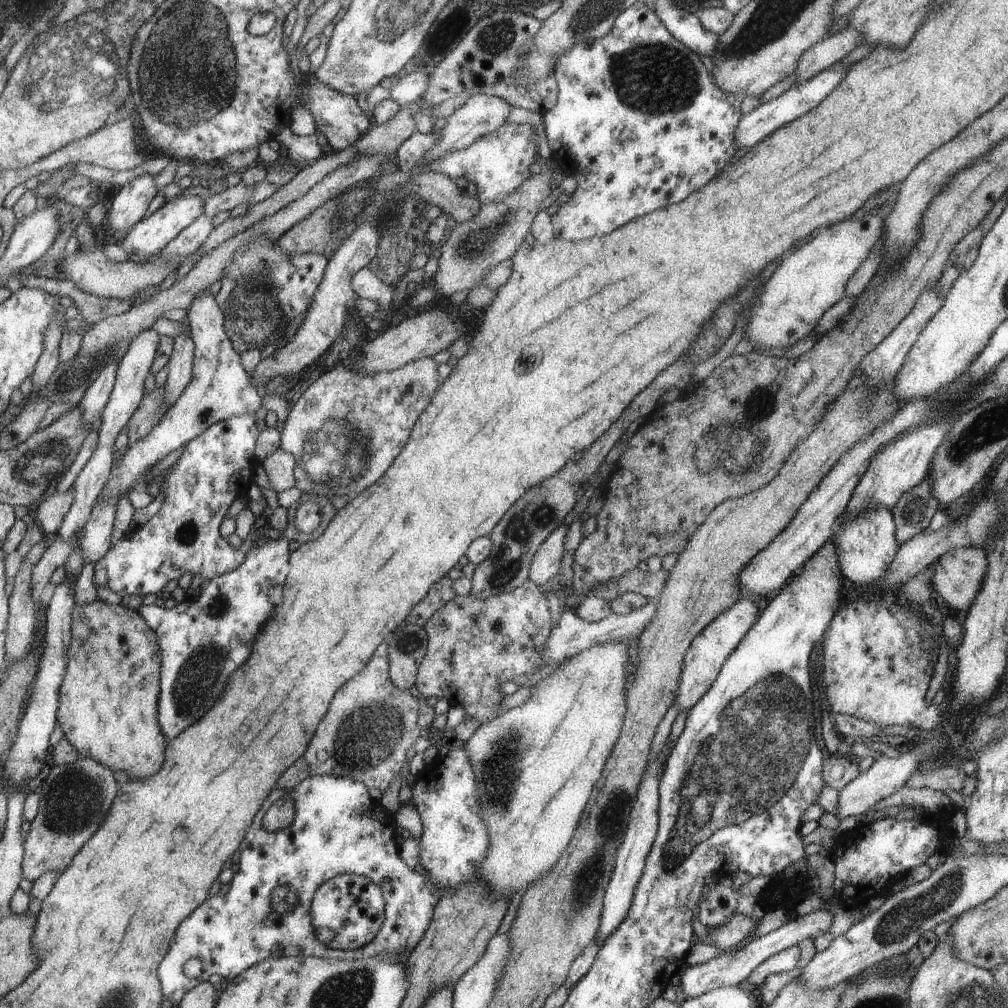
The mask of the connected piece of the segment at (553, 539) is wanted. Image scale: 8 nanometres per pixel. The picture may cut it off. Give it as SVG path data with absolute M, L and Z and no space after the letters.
M563 524L556 527L552 534L540 544L530 563L528 580L534 584L547 586L550 578L557 577L563 554L566 552L564 537L567 530L568 527L563 526Z

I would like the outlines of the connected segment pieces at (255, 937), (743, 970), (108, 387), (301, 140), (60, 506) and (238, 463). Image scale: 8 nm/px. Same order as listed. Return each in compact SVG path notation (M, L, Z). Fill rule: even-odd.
M316 775L307 779L304 779L302 783L296 785L291 792L287 792L284 789L280 789L275 787L276 792L272 792L272 796L268 796L268 804L264 804L266 806L266 810L276 802L279 798L284 798L286 793L290 793L291 797L294 800L294 808L295 808L295 816L293 822L284 829L279 829L274 832L268 832L261 825L261 817L256 816L256 824L252 825L252 832L248 833L248 840L244 840L244 848L240 848L240 862L238 862L235 867L235 873L233 879L230 881L230 888L224 896L216 895L211 899L206 900L204 904L201 904L192 912L191 915L188 915L184 920L182 920L182 924L180 924L180 932L176 932L176 936L172 938L172 942L170 944L170 948L167 952L166 958L168 960L164 960L164 964L160 964L160 984L163 984L164 996L168 1002L171 1004L179 1003L180 1000L183 999L183 996L187 994L188 991L191 991L198 984L208 981L208 978L212 974L219 974L222 978L225 978L226 982L230 982L238 976L242 975L244 971L247 971L250 967L258 964L258 962L264 960L264 958L270 958L270 956L316 956L322 957L325 959L341 959L342 961L352 961L353 959L367 959L373 956L379 955L392 955L393 953L397 953L398 955L403 955L402 958L406 960L407 956L415 950L418 943L421 941L421 938L426 934L426 931L429 930L431 926L432 919L434 919L435 908L438 906L438 898L441 897L441 890L438 888L437 884L434 884L428 876L425 874L418 874L418 870L414 872L414 870L410 870L410 866L406 863L403 858L398 856L398 844L394 842L394 834L396 834L396 827L394 826L394 820L392 820L392 816L380 806L380 802L377 800L372 800L370 796L368 796L368 788L363 782L352 780L348 777L339 777L334 775ZM344 872L348 872L348 874L360 874L360 876L369 878L370 880L374 880L376 884L380 885L382 889L382 894L385 900L385 919L382 923L382 928L378 931L378 934L374 936L370 943L365 944L363 947L354 950L335 950L324 946L318 938L316 938L316 930L314 930L314 926L312 926L312 922L310 922L310 902L312 902L312 896L314 896L314 892L316 892L316 888L322 884L322 882L326 882L326 880L330 880L330 878L334 878L334 876L338 876L338 874L344 874ZM272 882L288 882L288 888L290 890L294 890L296 894L298 894L298 906L294 908L294 912L288 912L288 914L280 914L280 916L276 916L276 920L272 920L272 908L270 908L270 896L272 896ZM190 958L200 958L203 964L203 973L202 976L198 978L188 978L186 974L184 974L184 964L186 964L186 960L190 960Z
M821 908L820 910L816 910L804 916L797 915L796 919L791 919L780 928L756 940L752 940L747 946L742 948L742 950L734 952L734 954L721 955L720 957L715 957L702 964L690 965L680 974L682 992L684 992L686 998L693 999L706 994L708 991L719 989L723 986L740 984L767 958L796 945L800 941L815 939L817 936L828 932L831 922L832 914L828 908Z
M118 363L107 364L99 374L99 378L87 388L87 392L79 402L84 420L88 423L92 423L96 417L101 416L115 385L117 366Z
M290 126L284 127L275 138L287 150L287 156L301 169L311 165L324 155L316 135L294 134Z
M72 488L54 491L32 511L34 522L45 535L55 534L73 503Z
M254 415L231 416L225 418L223 421L214 423L202 432L202 434L199 434L195 439L192 439L188 443L188 446L184 448L184 452L182 452L182 455L177 460L176 464L171 467L172 472L166 476L165 481L161 484L161 487L166 487L166 496L164 504L161 505L160 510L144 525L132 530L132 532L126 536L127 538L124 537L122 540L118 540L105 554L105 557L94 564L95 571L93 583L96 588L99 586L108 586L110 590L113 590L122 598L130 596L130 594L138 594L138 596L144 598L145 596L148 596L148 594L156 594L159 596L162 588L164 588L170 580L178 580L181 576L184 576L184 574L192 574L193 577L200 576L200 578L208 581L217 576L235 571L244 562L244 554L242 554L242 551L238 552L236 548L232 548L232 546L228 544L226 538L222 538L222 534L218 532L218 526L220 526L220 522L224 520L224 516L226 516L230 504L236 500L236 496L246 497L249 486L254 482L252 480L252 478L255 478L255 474L252 472L252 468L254 468L254 446L256 446L256 438L258 438L258 434L260 433L261 432L258 432L258 428L256 428L256 418Z

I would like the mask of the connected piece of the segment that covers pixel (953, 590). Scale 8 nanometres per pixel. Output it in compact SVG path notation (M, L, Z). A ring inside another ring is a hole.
M956 547L953 551L940 555L930 566L932 588L940 594L942 600L945 600L956 610L966 612L984 580L988 568L987 556L984 548L976 547Z

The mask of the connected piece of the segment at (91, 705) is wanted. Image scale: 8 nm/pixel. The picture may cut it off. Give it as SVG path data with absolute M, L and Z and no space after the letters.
M95 600L88 605L77 605L72 613L71 643L69 646L68 662L64 680L59 690L59 709L57 712L57 726L62 729L68 742L77 750L80 758L90 758L113 770L115 773L124 771L130 779L150 778L154 776L164 762L164 748L168 744L166 735L159 725L157 704L160 694L159 678L161 671L161 650L157 641L157 634L147 624L144 617L137 611L123 604L110 605L104 601Z

